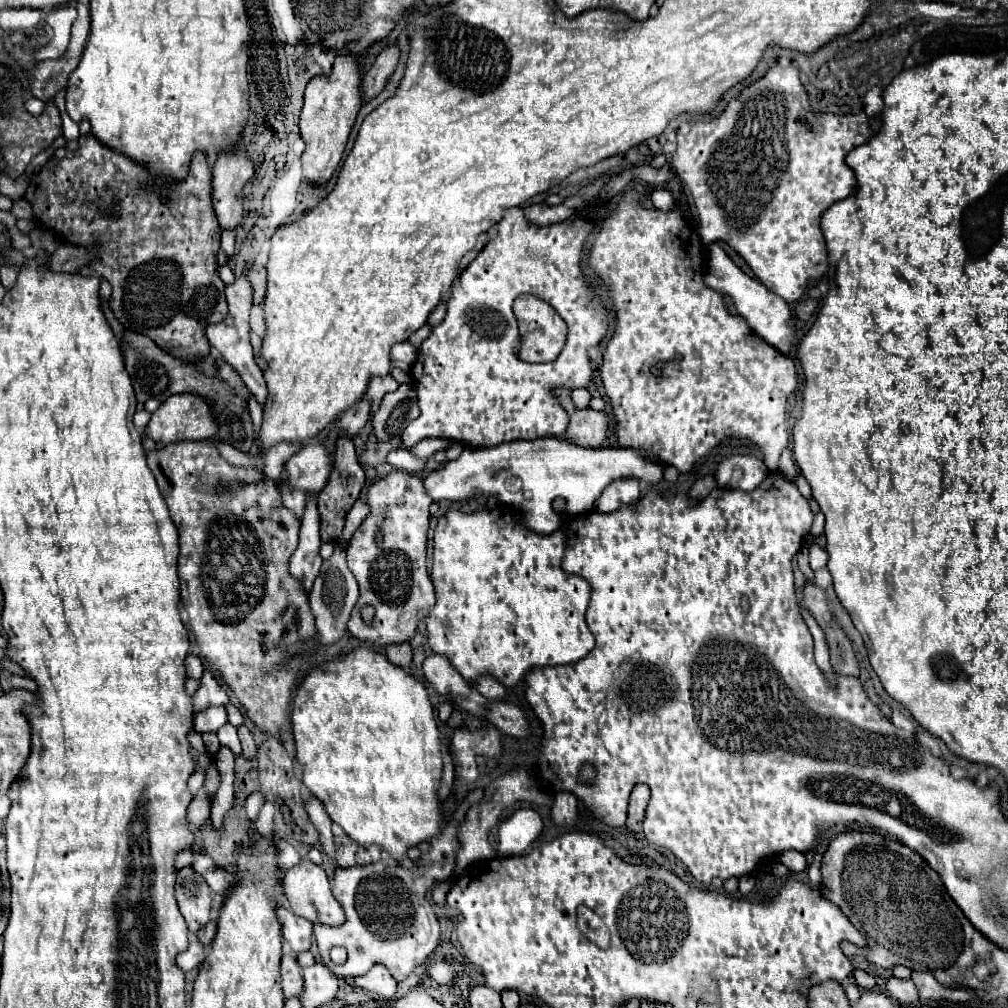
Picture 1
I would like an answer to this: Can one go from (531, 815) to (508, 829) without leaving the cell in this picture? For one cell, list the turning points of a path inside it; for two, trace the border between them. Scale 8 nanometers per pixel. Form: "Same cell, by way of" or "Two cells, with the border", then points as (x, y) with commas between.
Same cell, by way of (517, 821)

